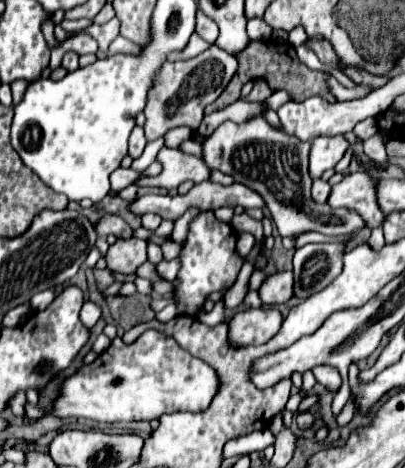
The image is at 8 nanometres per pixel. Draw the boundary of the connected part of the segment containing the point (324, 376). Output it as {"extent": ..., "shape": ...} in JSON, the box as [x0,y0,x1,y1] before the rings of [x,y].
{"extent":[312,365,342,391],"shape":[[[318,365],[318,367],[312,369],[312,373],[314,373],[316,381],[322,383],[322,385],[324,385],[326,389],[330,389],[330,391],[338,391],[340,385],[342,385],[342,377],[340,377],[338,369],[334,369],[334,367]]]}

